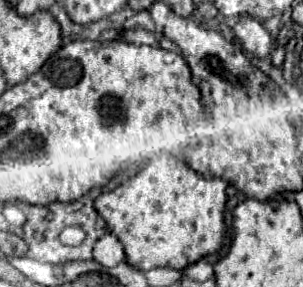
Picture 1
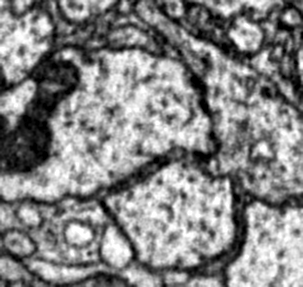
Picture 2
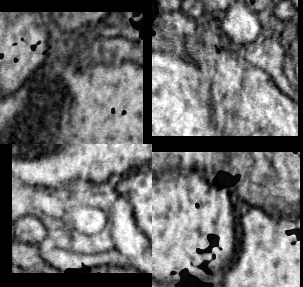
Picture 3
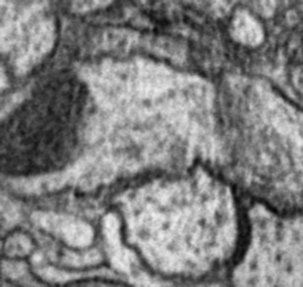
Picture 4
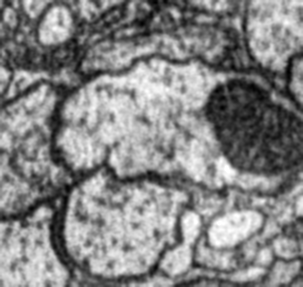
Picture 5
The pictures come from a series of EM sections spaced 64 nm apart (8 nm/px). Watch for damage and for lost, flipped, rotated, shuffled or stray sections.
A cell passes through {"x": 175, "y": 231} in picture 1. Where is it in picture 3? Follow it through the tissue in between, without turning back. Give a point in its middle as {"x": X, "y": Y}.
{"x": 180, "y": 228}

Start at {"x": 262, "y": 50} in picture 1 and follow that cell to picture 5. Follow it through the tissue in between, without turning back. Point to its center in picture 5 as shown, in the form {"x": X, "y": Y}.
{"x": 58, "y": 27}

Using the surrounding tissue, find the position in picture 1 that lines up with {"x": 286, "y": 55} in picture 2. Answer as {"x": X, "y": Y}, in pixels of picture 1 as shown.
{"x": 294, "y": 53}

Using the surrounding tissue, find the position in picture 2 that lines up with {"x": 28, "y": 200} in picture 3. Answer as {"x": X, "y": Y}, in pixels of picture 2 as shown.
{"x": 17, "y": 214}

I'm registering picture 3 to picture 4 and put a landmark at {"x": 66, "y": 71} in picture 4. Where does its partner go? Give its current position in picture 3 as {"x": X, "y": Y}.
{"x": 57, "y": 82}

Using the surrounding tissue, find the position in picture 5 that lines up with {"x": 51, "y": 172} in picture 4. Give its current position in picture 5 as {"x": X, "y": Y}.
{"x": 251, "y": 172}

